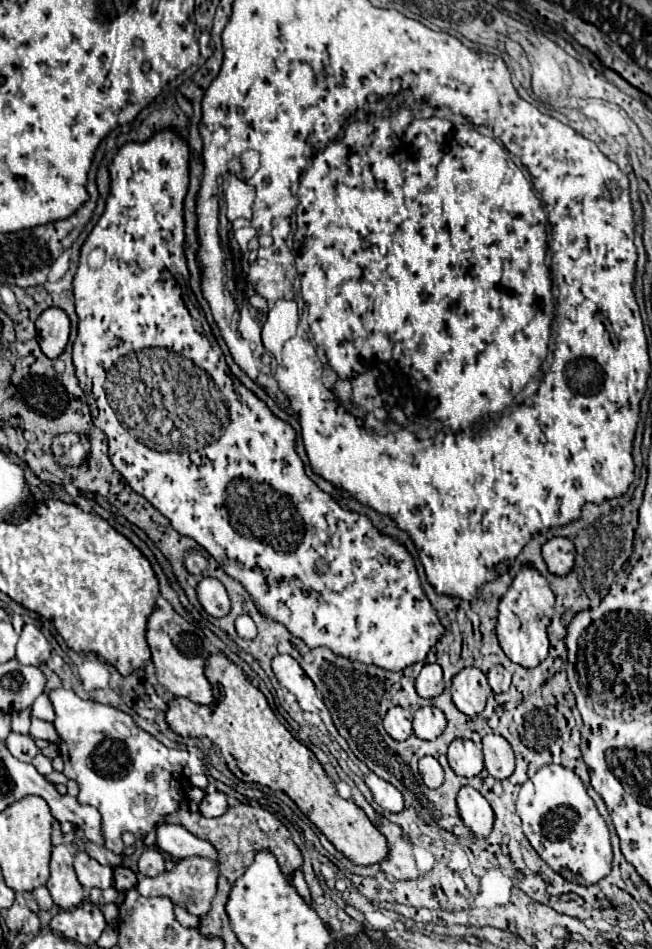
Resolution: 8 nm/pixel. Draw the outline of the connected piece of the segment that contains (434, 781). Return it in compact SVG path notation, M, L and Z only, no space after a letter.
M424 756L420 758L420 774L428 788L438 788L444 782L444 770L436 758Z

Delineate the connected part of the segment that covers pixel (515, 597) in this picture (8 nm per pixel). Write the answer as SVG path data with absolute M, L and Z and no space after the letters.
M522 566L510 588L500 598L496 636L504 654L522 668L536 668L548 656L546 626L554 614L554 592L548 580L532 566Z

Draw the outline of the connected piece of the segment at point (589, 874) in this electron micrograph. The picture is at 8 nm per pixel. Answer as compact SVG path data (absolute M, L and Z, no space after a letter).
M558 764L542 766L522 784L516 810L532 848L564 880L590 886L610 874L612 846L608 826L582 780L572 770Z

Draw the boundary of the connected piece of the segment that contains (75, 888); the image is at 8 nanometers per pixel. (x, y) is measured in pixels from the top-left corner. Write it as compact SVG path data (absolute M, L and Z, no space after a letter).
M54 846L50 860L50 878L46 882L46 888L50 890L54 904L62 910L76 908L84 900L84 888L74 874L72 860L74 854L68 846Z

